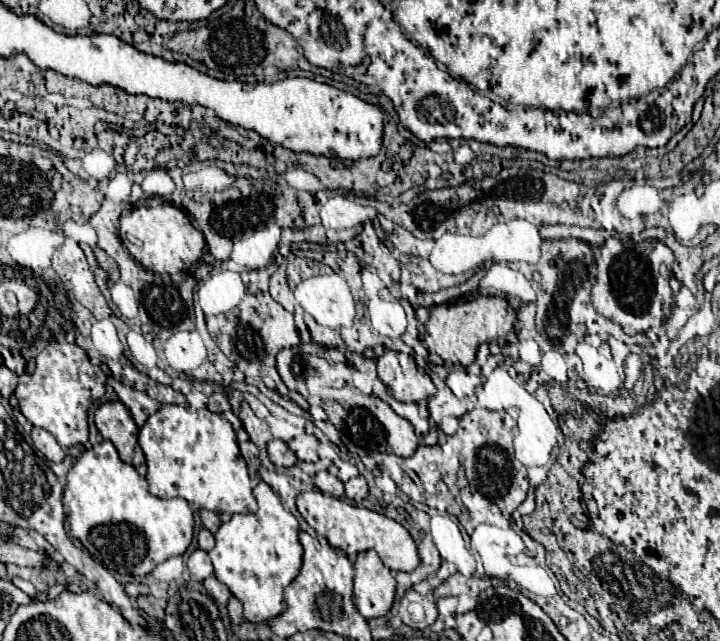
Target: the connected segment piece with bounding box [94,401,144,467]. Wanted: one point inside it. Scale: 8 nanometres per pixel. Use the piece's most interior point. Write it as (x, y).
(113, 420)

